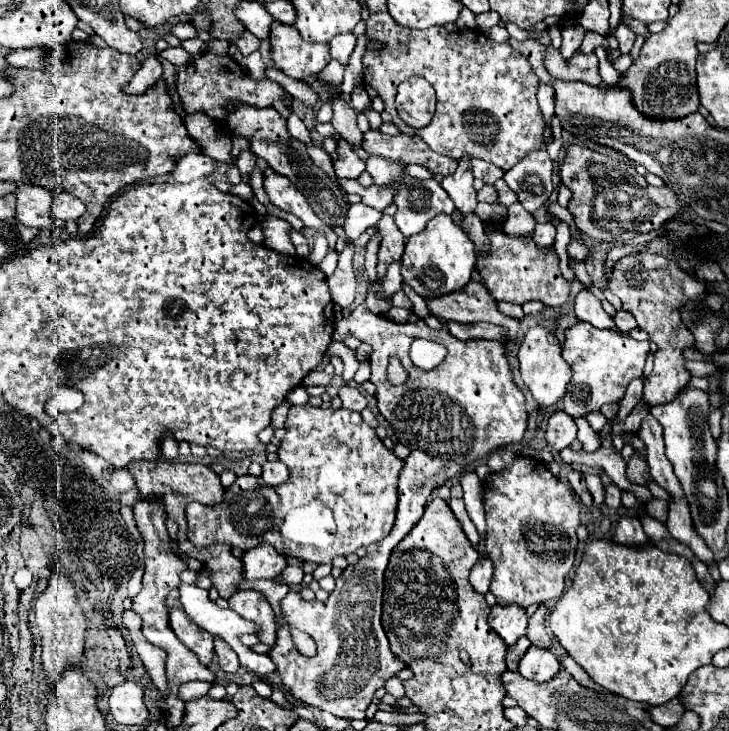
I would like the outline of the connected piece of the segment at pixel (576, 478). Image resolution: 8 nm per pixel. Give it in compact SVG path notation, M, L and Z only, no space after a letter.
M570 470L570 472L568 472L568 480L570 480L572 490L580 496L582 504L584 504L584 506L592 506L592 496L590 496L590 492L588 492L588 488L586 488L584 476L582 476L580 472L576 472L576 470Z

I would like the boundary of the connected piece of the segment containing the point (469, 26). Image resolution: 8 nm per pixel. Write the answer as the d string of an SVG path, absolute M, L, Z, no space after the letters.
M464 8L464 12L460 14L460 18L456 20L456 26L458 26L460 30L476 30L476 28L478 28L478 26L476 26L476 20L474 20L474 14L468 12L468 8Z

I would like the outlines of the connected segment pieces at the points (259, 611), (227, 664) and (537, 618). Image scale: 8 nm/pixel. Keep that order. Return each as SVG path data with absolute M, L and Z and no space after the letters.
M242 590L236 592L234 596L228 598L228 604L234 612L238 612L242 618L248 618L252 622L258 622L260 628L264 628L264 632L258 632L258 638L272 646L276 640L276 626L274 626L274 612L268 604L268 600L264 598L262 592L258 590Z
M214 636L214 652L216 652L216 656L220 660L220 668L224 672L236 672L240 668L236 652L228 644L224 644L224 640L220 636Z
M540 606L530 616L530 624L528 624L528 630L526 630L528 640L538 648L550 648L550 636L548 636L546 626L544 626L544 616L546 616L546 606Z

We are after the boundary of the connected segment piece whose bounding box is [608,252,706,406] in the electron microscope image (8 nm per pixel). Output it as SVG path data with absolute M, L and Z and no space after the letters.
M636 252L620 258L614 264L612 276L608 280L608 290L622 300L622 308L636 318L638 328L646 330L650 334L650 340L658 346L658 352L654 356L654 370L644 380L644 400L648 402L648 406L672 400L676 392L680 392L680 388L684 388L690 380L690 374L684 370L682 350L694 348L694 336L680 320L680 308L684 306L684 302L700 298L706 292L704 284L660 254Z

